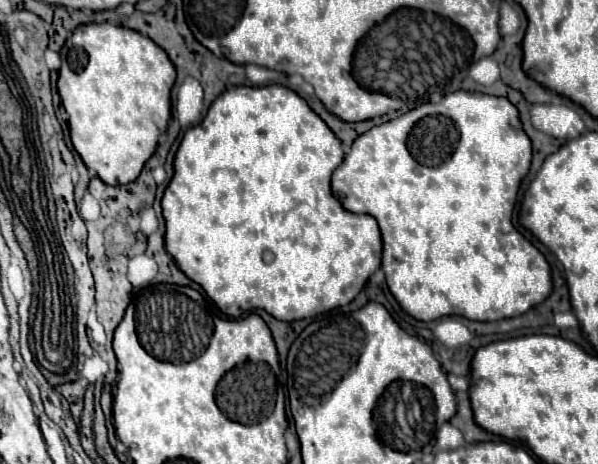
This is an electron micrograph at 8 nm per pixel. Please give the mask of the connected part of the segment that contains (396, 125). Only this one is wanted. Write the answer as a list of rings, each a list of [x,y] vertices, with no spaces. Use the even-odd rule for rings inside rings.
[[[457,90],[451,92],[447,96],[443,96],[441,102],[437,104],[421,104],[413,110],[409,110],[407,114],[389,120],[385,124],[379,124],[371,130],[367,130],[365,134],[361,134],[353,146],[351,152],[345,156],[343,164],[333,172],[333,180],[331,180],[331,188],[333,194],[341,200],[341,204],[357,214],[371,214],[381,228],[383,234],[383,272],[387,278],[387,286],[391,290],[391,294],[397,298],[397,302],[401,304],[401,308],[411,314],[417,320],[429,322],[429,320],[437,320],[441,316],[465,316],[469,320],[481,320],[481,322],[493,322],[493,320],[503,320],[503,318],[513,318],[519,316],[523,312],[527,312],[529,308],[537,306],[539,302],[543,302],[551,290],[553,290],[553,282],[551,282],[551,268],[545,260],[545,256],[513,226],[513,208],[517,202],[517,190],[521,184],[521,178],[527,174],[531,166],[531,140],[523,130],[523,124],[519,120],[519,110],[503,96],[489,96],[483,92],[465,92],[465,90]]]

